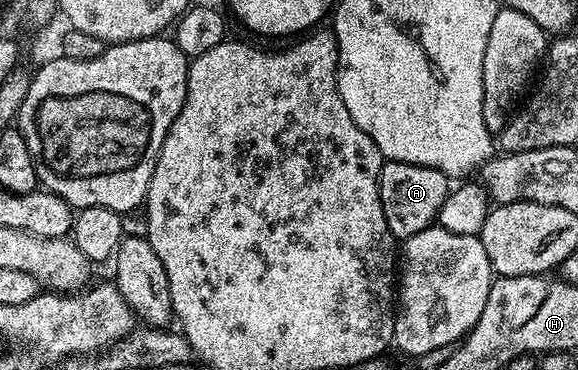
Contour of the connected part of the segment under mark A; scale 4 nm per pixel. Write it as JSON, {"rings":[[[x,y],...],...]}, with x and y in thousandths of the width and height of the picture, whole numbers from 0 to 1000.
{"rings":[[[664,438],[657,459],[657,541],[675,632],[685,649],[697,651],[716,641],[716,630],[730,630],[730,619],[749,611],[760,595],[765,543],[772,543],[777,514],[777,476],[758,457],[715,441]]]}

